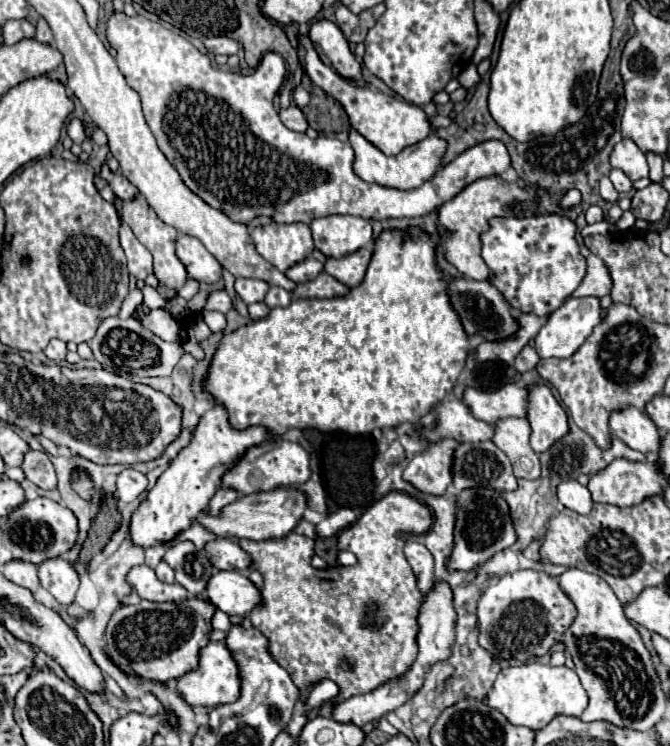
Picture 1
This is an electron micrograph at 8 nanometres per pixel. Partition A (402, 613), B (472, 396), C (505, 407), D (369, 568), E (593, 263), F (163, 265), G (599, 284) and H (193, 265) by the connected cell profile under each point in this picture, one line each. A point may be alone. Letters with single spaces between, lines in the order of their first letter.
A D
B C
E G
F
H

